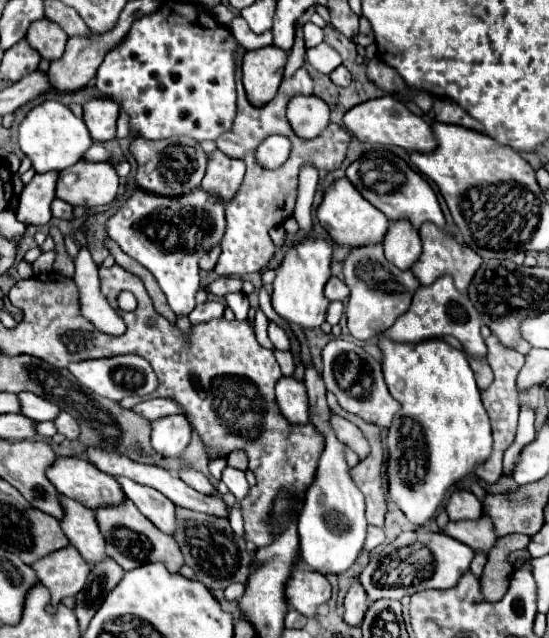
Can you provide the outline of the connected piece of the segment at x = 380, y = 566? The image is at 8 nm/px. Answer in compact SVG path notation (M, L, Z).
M400 533L396 541L386 545L380 553L370 557L370 563L360 573L360 583L368 593L368 599L402 599L404 595L414 595L424 589L448 589L458 583L458 579L470 569L474 551L452 539L446 533Z

